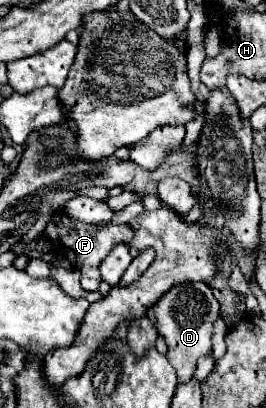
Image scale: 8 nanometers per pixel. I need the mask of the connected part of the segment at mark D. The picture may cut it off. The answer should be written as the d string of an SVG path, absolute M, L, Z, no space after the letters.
M184 283L172 287L152 309L146 313L148 319L156 325L160 337L164 337L168 345L168 361L176 369L178 381L188 383L194 377L196 365L200 357L212 353L212 335L214 335L214 321L220 317L220 303L212 295L206 283Z

